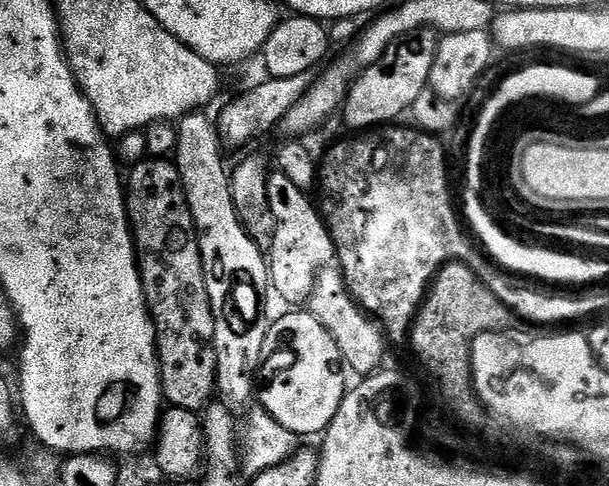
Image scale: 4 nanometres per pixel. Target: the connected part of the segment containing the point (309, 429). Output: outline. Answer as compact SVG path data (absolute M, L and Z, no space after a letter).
M290 309L287 315L282 315L278 320L271 322L266 329L264 341L264 353L262 354L262 368L258 371L256 380L256 399L261 410L266 411L284 429L288 429L293 435L305 437L305 435L317 436L325 432L327 425L336 417L336 413L342 404L342 398L346 396L348 382L342 376L344 364L342 354L332 341L328 329L316 321L316 317L310 315L306 309Z

